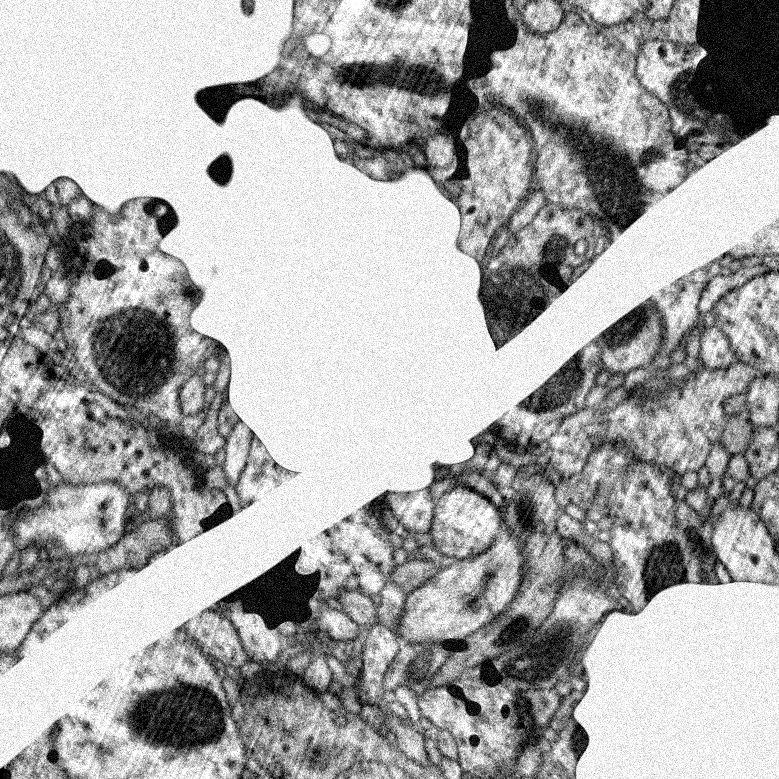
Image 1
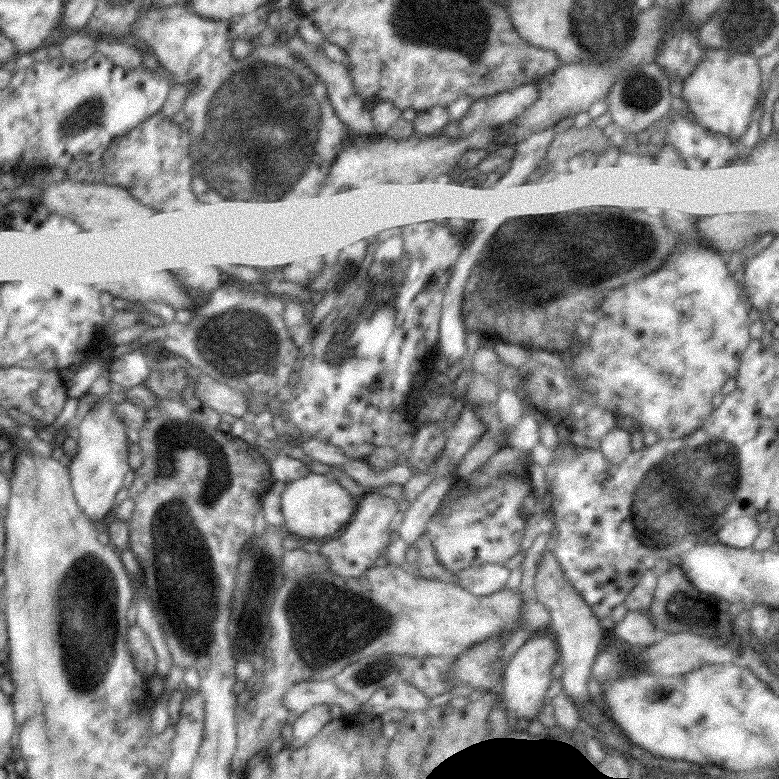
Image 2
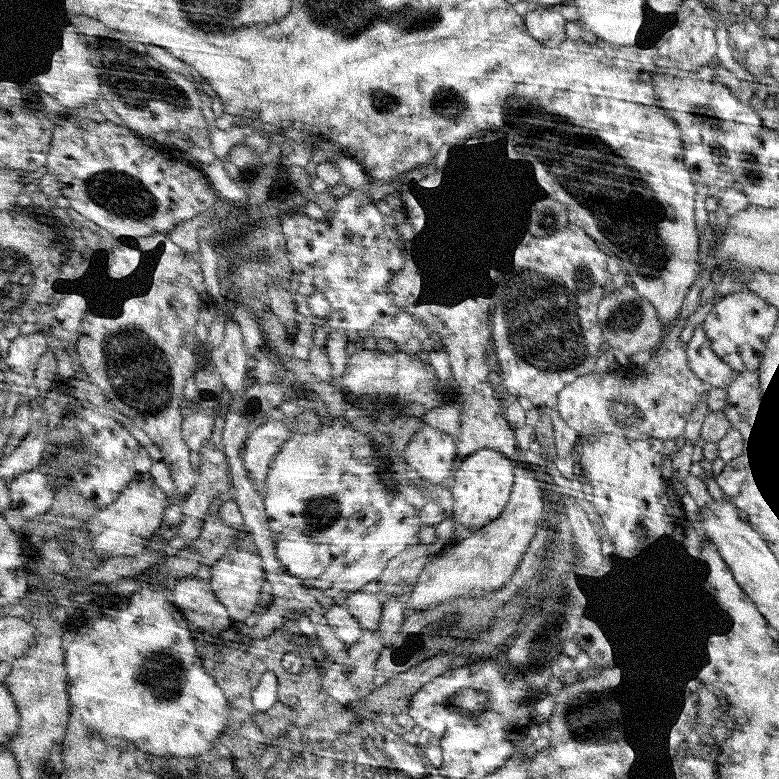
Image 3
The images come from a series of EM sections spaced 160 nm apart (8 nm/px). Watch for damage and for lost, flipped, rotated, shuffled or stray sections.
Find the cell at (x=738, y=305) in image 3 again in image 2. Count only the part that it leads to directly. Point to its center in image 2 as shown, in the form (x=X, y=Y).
(x=43, y=318)

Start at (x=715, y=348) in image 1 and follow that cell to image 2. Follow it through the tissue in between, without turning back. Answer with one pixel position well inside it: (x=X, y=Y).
(x=130, y=371)

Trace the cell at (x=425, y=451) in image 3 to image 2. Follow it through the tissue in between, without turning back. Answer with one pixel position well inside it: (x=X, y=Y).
(x=367, y=538)

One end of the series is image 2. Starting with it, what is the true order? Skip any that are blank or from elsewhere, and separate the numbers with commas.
2, 1, 3

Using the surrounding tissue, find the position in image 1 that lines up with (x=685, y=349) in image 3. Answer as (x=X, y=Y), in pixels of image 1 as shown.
(x=712, y=338)

